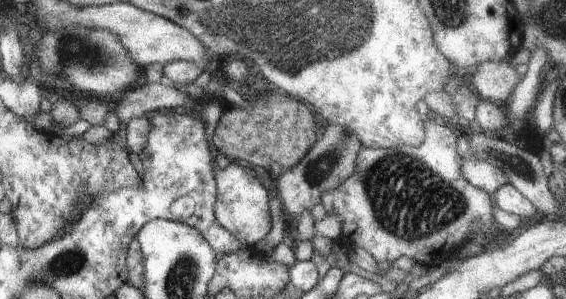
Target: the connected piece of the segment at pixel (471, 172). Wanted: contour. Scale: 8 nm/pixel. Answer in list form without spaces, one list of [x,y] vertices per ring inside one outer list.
[[[468,157],[462,162],[461,175],[475,188],[481,188],[490,194],[509,183],[505,173],[498,166]]]

